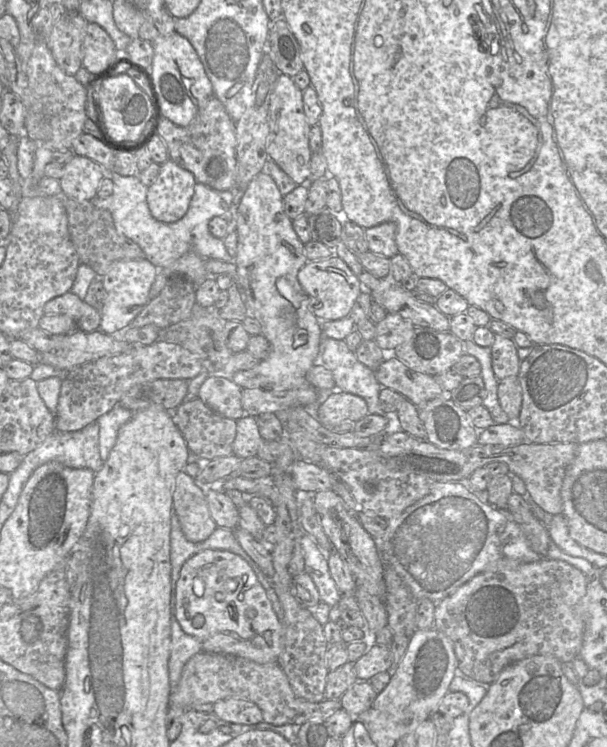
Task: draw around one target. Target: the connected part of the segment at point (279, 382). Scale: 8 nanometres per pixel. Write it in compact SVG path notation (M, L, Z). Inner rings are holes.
M265 171L259 173L248 184L238 199L237 220L237 254L233 260L237 267L236 284L240 289L247 316L256 319L261 326L261 334L269 341L272 350L268 358L245 371L239 371L230 376L232 381L242 389L263 388L273 390L293 390L312 387L306 380L306 373L316 363L319 345L324 339L321 321L308 309L308 298L298 280L298 271L308 262L304 254L304 244L293 230L292 220L284 211L283 196L272 177ZM279 278L286 278L297 292L289 302L281 296L277 289Z

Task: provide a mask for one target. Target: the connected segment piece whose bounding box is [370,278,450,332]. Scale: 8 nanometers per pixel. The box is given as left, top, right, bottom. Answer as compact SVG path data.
M390 278L380 280L378 287L370 291L370 296L387 313L401 316L414 327L431 328L439 332L450 330L450 317L439 311L435 304L416 300L410 291L402 288L399 283L392 282Z

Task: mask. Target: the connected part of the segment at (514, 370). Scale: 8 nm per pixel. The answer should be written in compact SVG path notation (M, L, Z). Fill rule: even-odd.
M494 334L494 343L491 346L492 368L499 381L518 375L521 361L517 349L513 339Z

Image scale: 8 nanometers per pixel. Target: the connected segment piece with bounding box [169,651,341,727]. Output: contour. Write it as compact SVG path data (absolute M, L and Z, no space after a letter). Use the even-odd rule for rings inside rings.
M206 651L195 654L184 665L178 685L170 693L169 707L179 706L188 709L195 704L214 704L219 700L231 697L255 703L262 711L263 721L277 726L290 724L298 727L311 719L326 719L328 715L341 708L340 700L324 699L321 702L313 703L297 697L286 674L277 662L258 664L242 657Z

